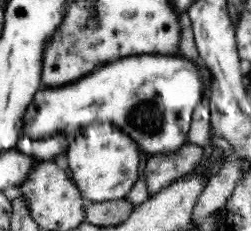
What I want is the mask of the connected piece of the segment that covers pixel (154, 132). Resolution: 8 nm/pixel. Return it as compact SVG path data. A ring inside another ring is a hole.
M143 54L122 57L115 63L106 64L93 70L71 83L59 87L43 87L37 91L23 115L22 134L31 139L47 139L61 132L66 127L85 127L91 123L113 123L139 146L141 153L172 154L182 143L187 141L195 103L199 103L211 87L211 72L203 62L189 60L185 56Z

